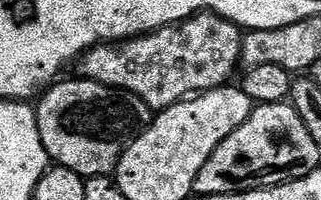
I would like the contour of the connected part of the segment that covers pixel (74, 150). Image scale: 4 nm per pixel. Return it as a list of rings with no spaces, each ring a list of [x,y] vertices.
[[[64,78],[48,87],[35,107],[48,160],[65,169],[73,169],[73,173],[86,180],[102,175],[114,176],[123,150],[138,135],[145,133],[145,129],[149,129],[156,112],[145,105],[141,97],[125,89],[106,87],[92,79],[74,78]]]

